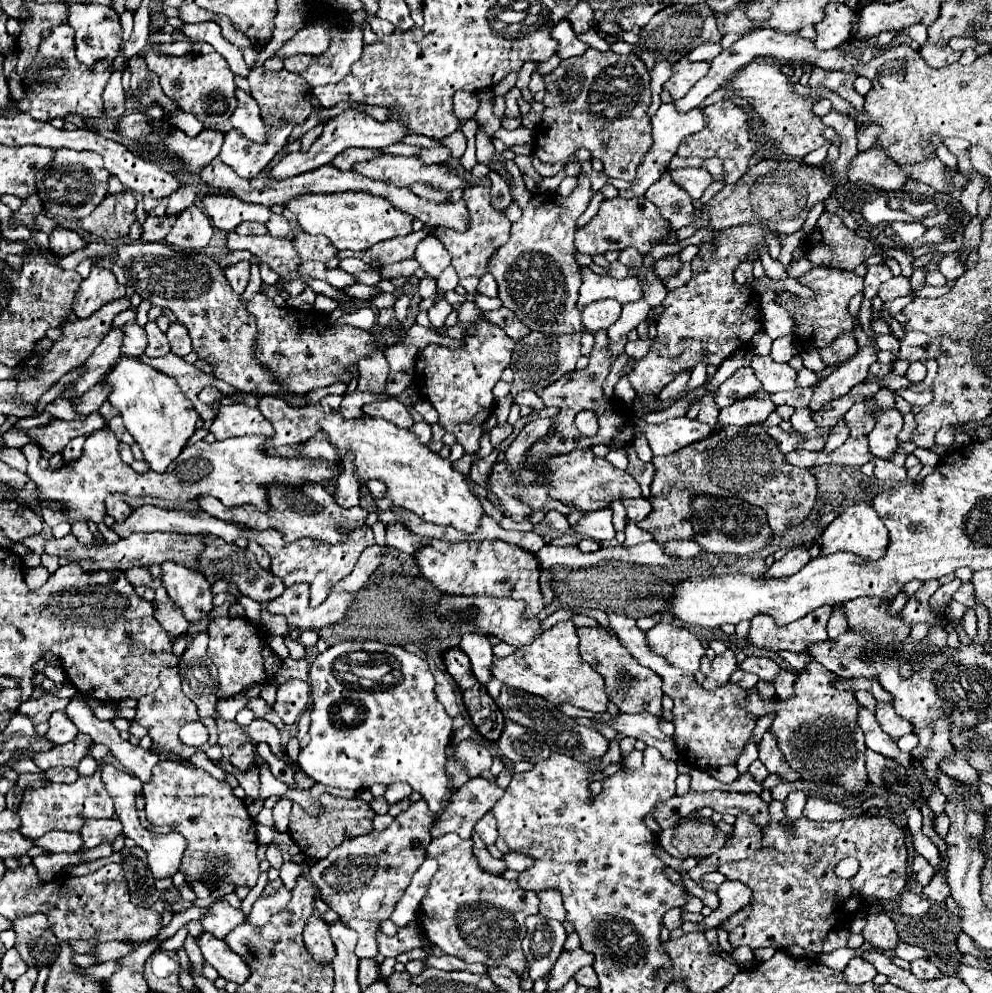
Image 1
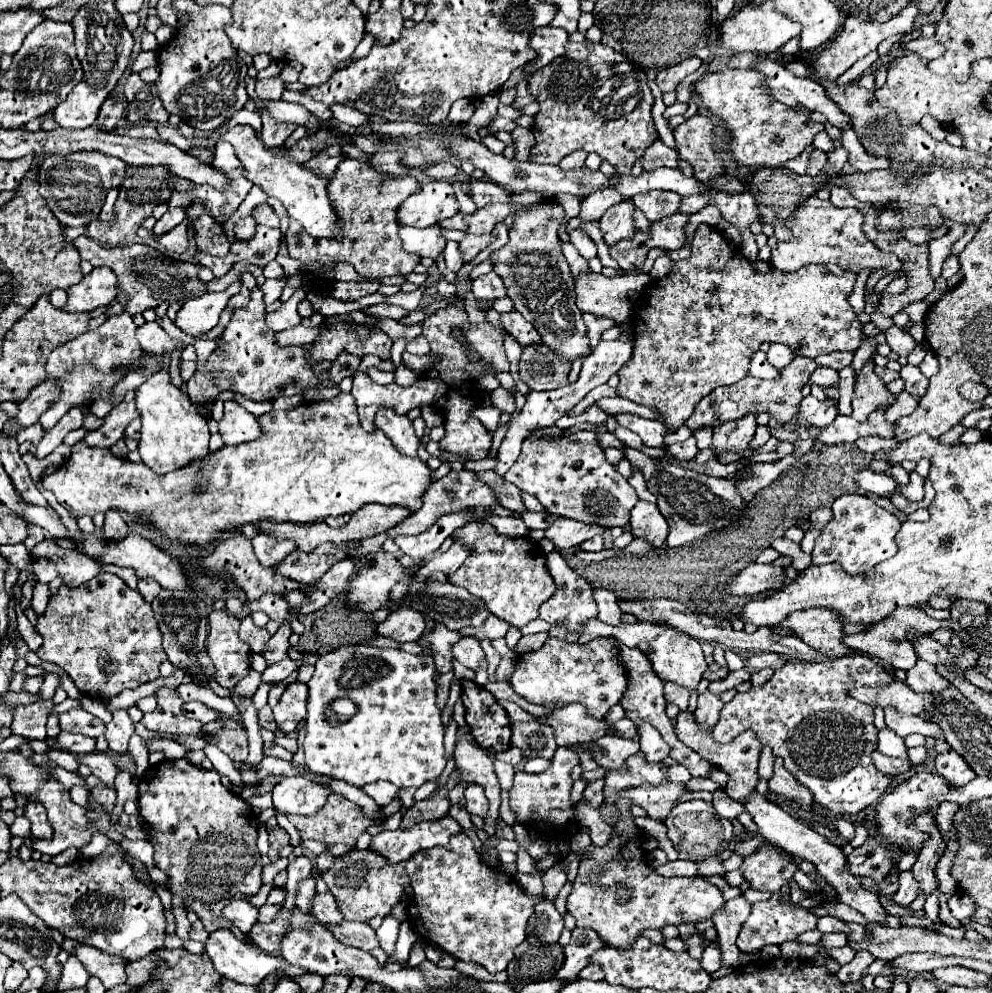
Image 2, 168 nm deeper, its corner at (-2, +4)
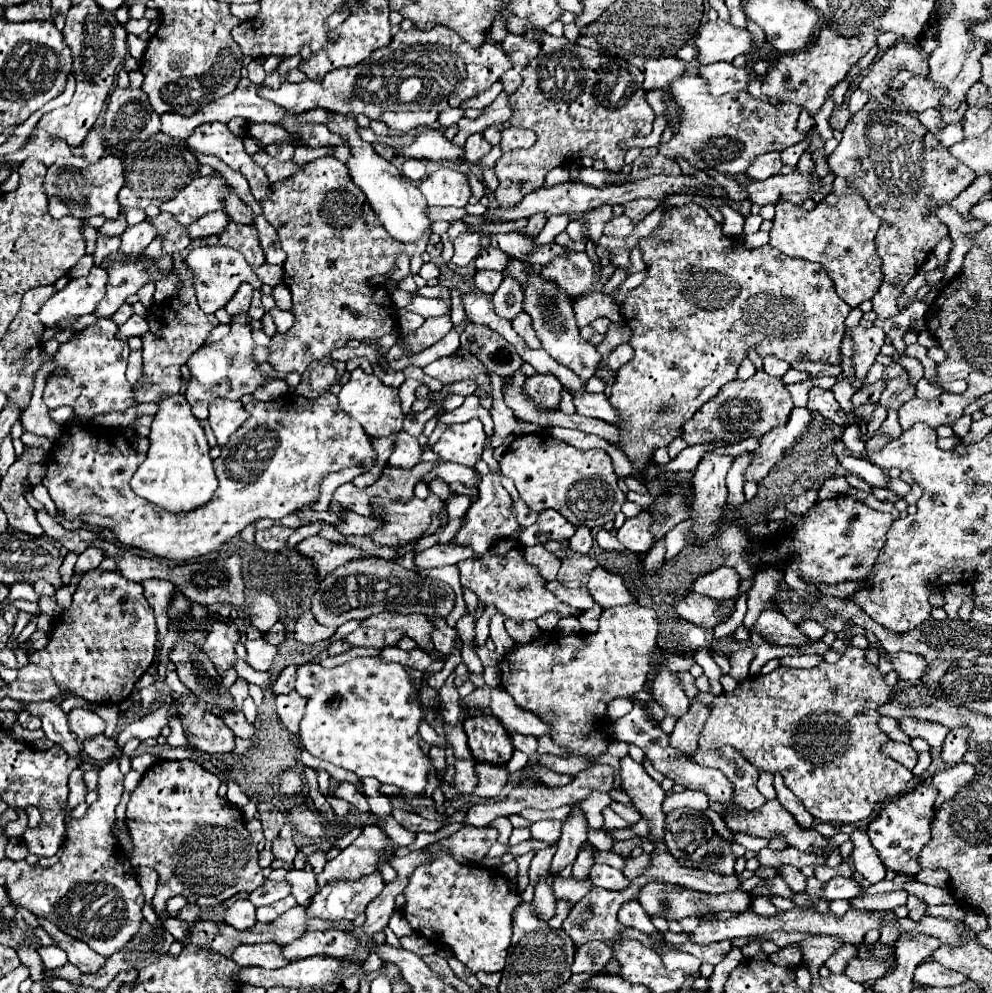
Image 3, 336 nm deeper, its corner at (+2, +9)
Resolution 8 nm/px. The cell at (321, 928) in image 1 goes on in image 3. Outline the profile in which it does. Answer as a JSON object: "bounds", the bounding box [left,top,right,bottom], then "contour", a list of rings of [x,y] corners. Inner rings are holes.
{"bounds":[231,942,289,968],"contour":[[[277,942],[237,946],[231,956],[239,966],[261,966],[261,968],[281,968],[289,964],[287,958],[281,958],[281,946]]]}

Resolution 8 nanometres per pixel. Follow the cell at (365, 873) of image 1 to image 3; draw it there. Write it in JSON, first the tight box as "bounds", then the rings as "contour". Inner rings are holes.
{"bounds":[307,872,383,920],"contour":[[[381,872],[359,878],[357,882],[329,882],[329,886],[323,886],[307,906],[309,918],[353,920],[357,914],[365,912],[377,894],[381,894],[383,884]]]}

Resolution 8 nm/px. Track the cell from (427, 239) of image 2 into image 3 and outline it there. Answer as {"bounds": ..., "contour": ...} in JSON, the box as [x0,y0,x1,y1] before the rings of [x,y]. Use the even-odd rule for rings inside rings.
{"bounds":[327,114,433,242],"contour":[[[337,114],[331,122],[327,122],[329,130],[333,130],[335,134],[339,134],[345,144],[351,148],[353,158],[347,162],[349,174],[353,178],[353,182],[363,190],[363,194],[367,196],[371,208],[375,210],[377,218],[381,220],[381,224],[385,226],[385,230],[397,240],[397,242],[417,242],[423,234],[433,234],[431,232],[431,224],[433,220],[427,216],[427,202],[425,196],[419,192],[419,188],[403,176],[403,172],[393,166],[391,162],[387,162],[385,158],[381,158],[371,144],[363,142],[357,134],[357,122],[355,118],[347,118],[343,114]]]}

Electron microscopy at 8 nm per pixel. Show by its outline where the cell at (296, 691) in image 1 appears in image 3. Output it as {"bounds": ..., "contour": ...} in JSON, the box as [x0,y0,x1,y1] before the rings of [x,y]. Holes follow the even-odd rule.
{"bounds":[275,692,305,734],"contour":[[[289,692],[289,694],[279,694],[275,698],[275,704],[277,704],[277,714],[281,722],[287,726],[289,732],[295,734],[299,730],[299,720],[303,716],[305,698],[299,696],[297,692]]]}

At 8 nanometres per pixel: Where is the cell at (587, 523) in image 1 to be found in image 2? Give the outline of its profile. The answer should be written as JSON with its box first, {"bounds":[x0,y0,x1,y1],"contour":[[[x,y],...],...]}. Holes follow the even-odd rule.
{"bounds":[545,519,603,551],"contour":[[[555,519],[553,525],[545,531],[545,539],[549,539],[557,549],[565,551],[571,547],[577,547],[579,543],[595,537],[595,535],[603,535],[603,527],[593,527],[587,523],[577,523],[573,519]]]}

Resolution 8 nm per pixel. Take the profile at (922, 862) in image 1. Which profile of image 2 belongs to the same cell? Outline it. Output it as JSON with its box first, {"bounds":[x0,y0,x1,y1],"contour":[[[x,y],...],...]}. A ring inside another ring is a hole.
{"bounds":[891,871,917,907],"contour":[[[905,871],[899,875],[899,889],[897,889],[897,893],[891,895],[891,901],[895,905],[907,907],[907,905],[911,905],[911,901],[915,897],[917,897],[917,881],[913,879],[911,871]]]}

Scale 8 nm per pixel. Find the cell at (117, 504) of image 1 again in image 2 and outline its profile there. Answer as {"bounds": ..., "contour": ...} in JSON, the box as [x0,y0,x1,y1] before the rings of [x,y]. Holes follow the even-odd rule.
{"bounds":[103,511,127,539],"contour":[[[107,511],[105,513],[105,525],[103,525],[103,539],[123,539],[127,537],[127,525],[119,511]]]}

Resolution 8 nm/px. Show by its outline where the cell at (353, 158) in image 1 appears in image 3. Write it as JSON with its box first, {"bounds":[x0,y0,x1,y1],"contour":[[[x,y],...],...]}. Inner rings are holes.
{"bounds":[253,150,305,182],"contour":[[[263,150],[257,152],[257,154],[253,154],[253,160],[255,160],[259,166],[265,168],[267,178],[269,178],[271,182],[279,182],[279,180],[283,180],[283,178],[289,178],[289,176],[297,174],[297,172],[305,166],[305,164],[295,164],[293,160],[281,162],[281,160],[269,156],[269,154],[263,152]]]}

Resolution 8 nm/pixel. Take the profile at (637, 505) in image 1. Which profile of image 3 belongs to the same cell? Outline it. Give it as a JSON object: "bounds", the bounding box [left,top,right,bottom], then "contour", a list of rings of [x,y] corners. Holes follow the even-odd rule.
{"bounds":[617,510,653,552],"contour":[[[641,510],[637,516],[627,518],[625,524],[617,530],[619,542],[631,550],[631,552],[647,552],[653,544],[653,534],[651,534],[651,520],[653,516],[647,510]]]}

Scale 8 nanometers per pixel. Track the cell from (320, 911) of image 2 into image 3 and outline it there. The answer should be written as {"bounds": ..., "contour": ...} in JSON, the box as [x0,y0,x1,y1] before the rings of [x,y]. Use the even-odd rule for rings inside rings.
{"bounds":[285,870,317,906],"contour":[[[291,870],[285,880],[291,884],[291,894],[295,896],[297,904],[309,906],[313,894],[317,892],[315,874],[311,870]]]}

